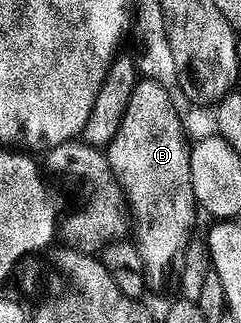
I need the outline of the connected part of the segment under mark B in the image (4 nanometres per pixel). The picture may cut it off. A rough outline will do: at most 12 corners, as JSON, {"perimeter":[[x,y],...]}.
{"perimeter":[[136,80],[105,147],[147,288],[166,287],[197,214],[189,141]]}

